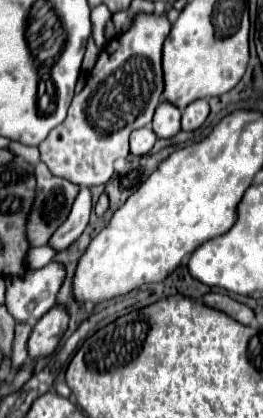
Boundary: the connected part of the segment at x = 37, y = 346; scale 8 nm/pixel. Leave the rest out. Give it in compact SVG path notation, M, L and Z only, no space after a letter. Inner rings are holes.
M52 307L32 329L28 339L28 355L32 361L48 357L56 351L68 327L68 313L62 307Z

